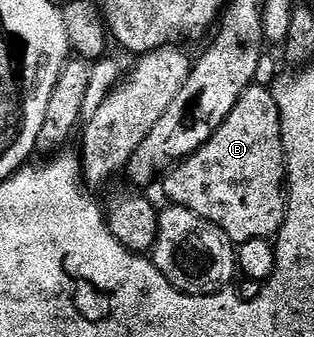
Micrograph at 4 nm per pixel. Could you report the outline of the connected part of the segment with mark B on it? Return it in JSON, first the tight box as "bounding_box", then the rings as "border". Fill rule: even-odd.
{"bounding_box":[164,85,287,245],"border":[[[251,85],[241,94],[235,109],[231,109],[225,118],[225,124],[195,154],[186,156],[164,176],[165,191],[176,206],[186,207],[199,217],[210,219],[237,245],[253,238],[269,239],[276,236],[285,224],[287,210],[287,160],[285,135],[281,131],[281,110],[276,94],[270,88],[268,91],[265,87],[257,86]]]}

